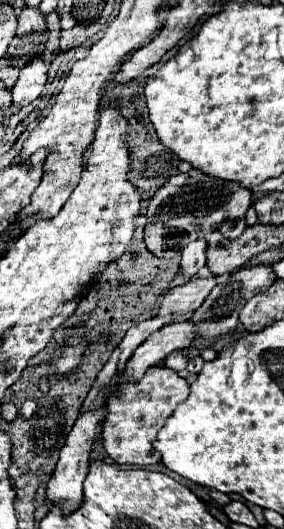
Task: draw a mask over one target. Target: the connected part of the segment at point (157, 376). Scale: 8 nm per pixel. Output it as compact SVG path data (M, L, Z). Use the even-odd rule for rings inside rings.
M151 366L143 378L137 382L129 382L117 398L109 398L107 414L103 418L103 446L107 454L117 464L157 464L161 462L161 454L153 448L153 438L163 428L165 420L173 414L179 402L189 396L189 384L167 366Z

